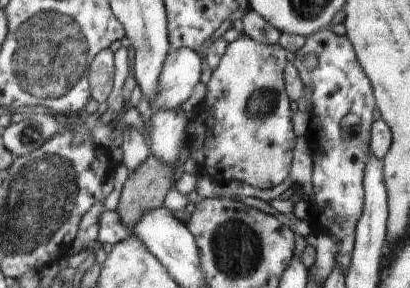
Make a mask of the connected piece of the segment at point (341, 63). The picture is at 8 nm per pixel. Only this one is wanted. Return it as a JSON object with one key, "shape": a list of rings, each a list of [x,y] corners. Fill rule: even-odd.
{"shape":[[[331,28],[321,30],[320,33],[306,37],[305,44],[295,52],[295,59],[291,62],[301,77],[305,85],[312,87],[310,120],[306,131],[305,139],[311,150],[313,158],[312,183],[313,196],[315,196],[315,209],[319,210],[323,222],[335,222],[329,235],[337,234],[337,254],[336,266],[339,270],[347,272],[352,264],[352,253],[355,249],[355,224],[361,218],[363,210],[363,166],[369,162],[369,151],[371,145],[371,134],[373,124],[373,106],[375,97],[371,81],[357,60],[357,55],[351,46],[351,41],[347,35],[337,35]],[[307,54],[317,56],[317,67],[315,70],[307,70],[303,65],[303,58]]]}

